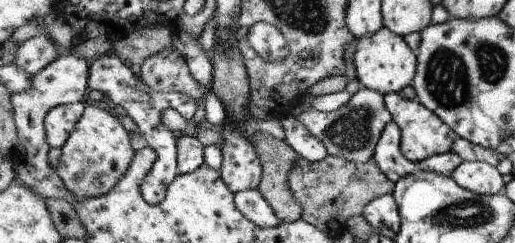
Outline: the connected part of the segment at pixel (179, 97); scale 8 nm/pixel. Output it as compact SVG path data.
M113 53L102 55L96 61L92 62L89 89L100 90L104 94L107 94L114 103L122 105L133 118L134 123L138 125L139 133L146 139L148 145L154 149L157 155L152 169L148 171L148 175L144 177L144 181L142 181L142 185L140 185L144 201L150 206L169 201L172 183L179 173L177 170L176 149L178 133L164 126L160 115L162 115L164 109L170 107L171 109L176 109L182 117L190 121L199 106L197 101L192 99L192 97L188 97L188 95L184 95L184 93L154 91L149 85L146 85L134 75L130 64Z

